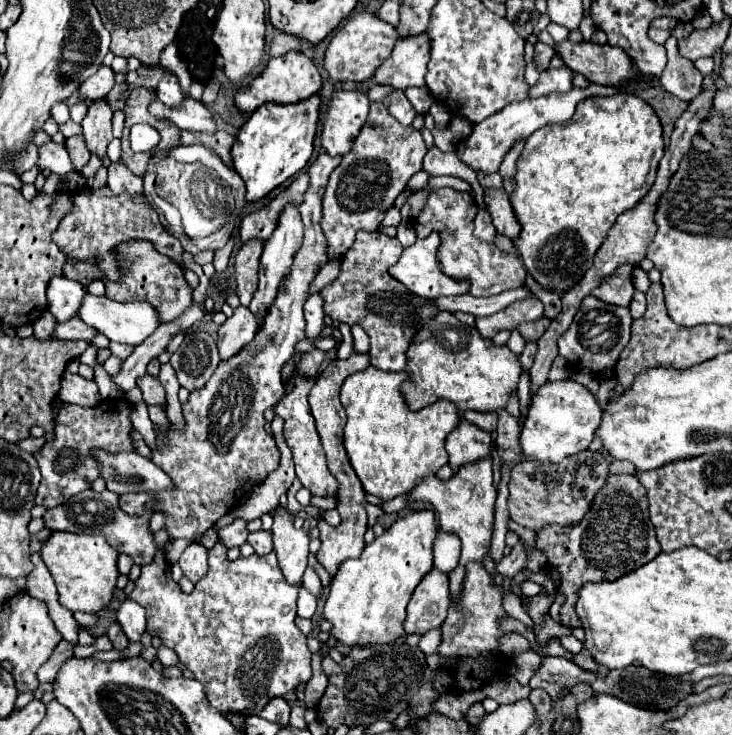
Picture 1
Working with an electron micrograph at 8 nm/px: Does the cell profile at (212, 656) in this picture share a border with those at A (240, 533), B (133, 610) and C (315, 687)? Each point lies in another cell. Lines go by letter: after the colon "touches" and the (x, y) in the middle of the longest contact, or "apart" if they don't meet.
A: touches (223, 543)
B: touches (144, 610)
C: touches (311, 669)

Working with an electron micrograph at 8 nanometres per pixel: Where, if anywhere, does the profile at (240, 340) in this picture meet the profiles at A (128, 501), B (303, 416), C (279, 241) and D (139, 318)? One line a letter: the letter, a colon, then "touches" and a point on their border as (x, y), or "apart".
A: touches (245, 344)
B: apart
C: touches (254, 311)
D: apart

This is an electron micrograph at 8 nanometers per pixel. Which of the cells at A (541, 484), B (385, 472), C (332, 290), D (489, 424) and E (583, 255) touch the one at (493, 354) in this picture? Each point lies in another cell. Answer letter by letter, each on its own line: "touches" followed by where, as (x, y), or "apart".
A: apart
B: touches (429, 404)
C: touches (415, 336)
D: touches (479, 411)
E: apart

